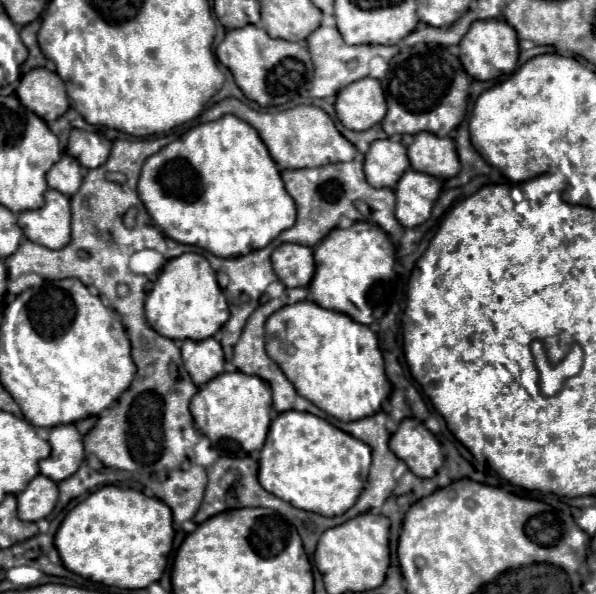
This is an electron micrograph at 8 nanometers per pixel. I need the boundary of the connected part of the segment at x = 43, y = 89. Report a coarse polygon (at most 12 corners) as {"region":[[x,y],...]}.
{"region":[[22,74],[16,96],[46,122],[70,108],[62,78]]}

